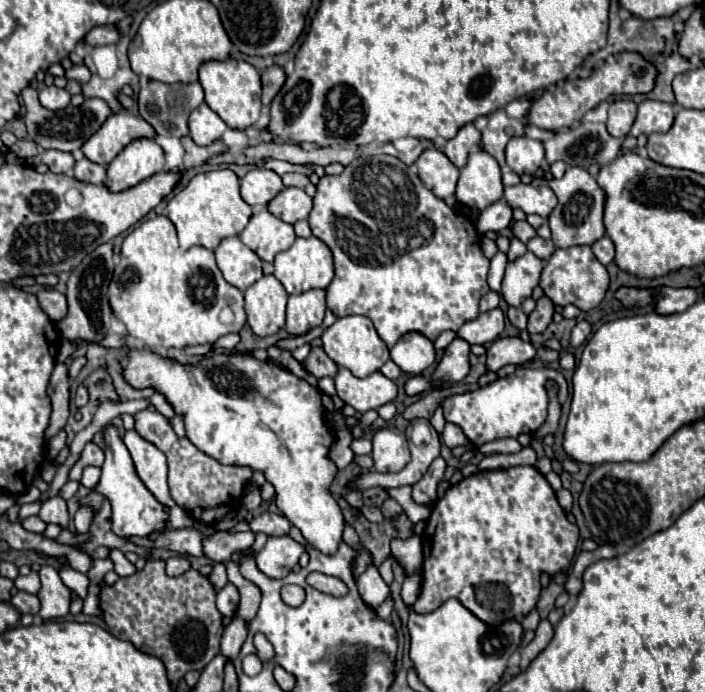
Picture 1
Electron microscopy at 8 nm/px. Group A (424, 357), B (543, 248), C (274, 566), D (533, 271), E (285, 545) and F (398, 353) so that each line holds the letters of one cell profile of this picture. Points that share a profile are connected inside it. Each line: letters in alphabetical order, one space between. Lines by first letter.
A F
B
C E
D

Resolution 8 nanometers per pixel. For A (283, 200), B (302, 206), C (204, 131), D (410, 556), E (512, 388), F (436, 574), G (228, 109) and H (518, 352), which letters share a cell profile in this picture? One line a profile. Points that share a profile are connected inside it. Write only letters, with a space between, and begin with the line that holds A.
A B
C
D
E
F
G
H

